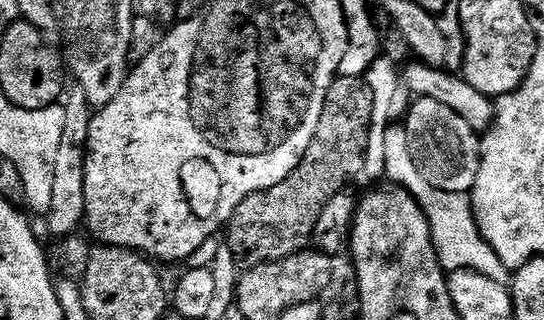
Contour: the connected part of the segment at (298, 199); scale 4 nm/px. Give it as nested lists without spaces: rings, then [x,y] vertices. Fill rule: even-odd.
[[[338,77],[327,93],[327,101],[323,101],[319,129],[315,129],[315,137],[301,158],[301,164],[283,182],[264,192],[263,197],[243,200],[229,218],[227,246],[234,254],[238,268],[274,263],[304,251],[312,244],[323,205],[327,205],[335,193],[346,190],[349,182],[364,169],[373,123],[373,94],[364,78]]]

